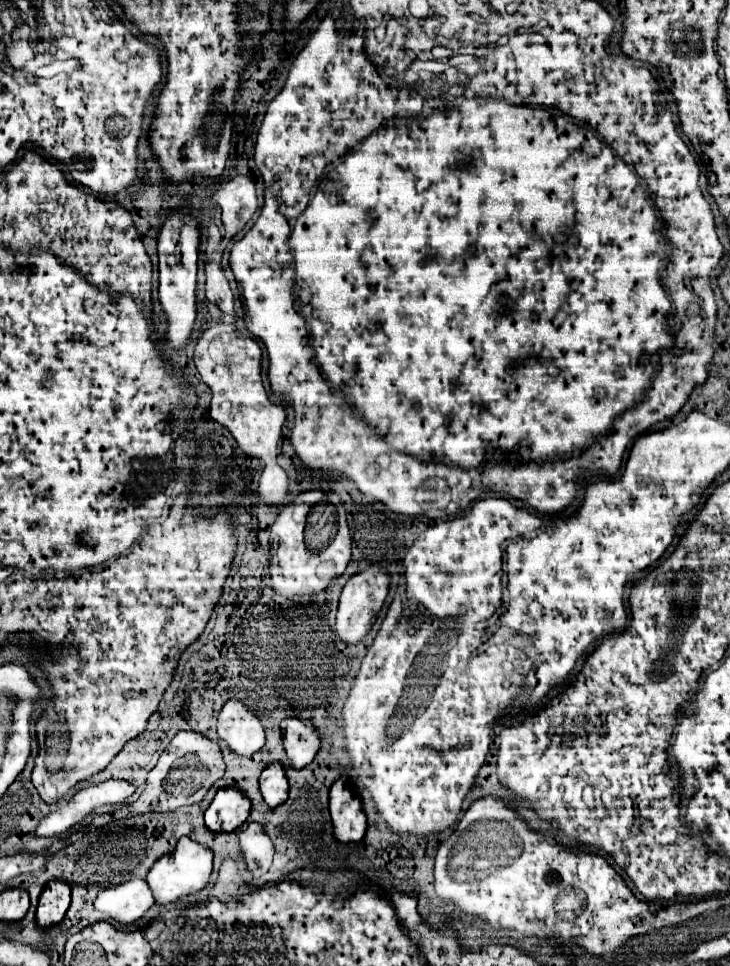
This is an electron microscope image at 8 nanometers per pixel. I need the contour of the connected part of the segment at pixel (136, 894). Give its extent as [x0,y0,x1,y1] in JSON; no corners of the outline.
[94,878,152,926]

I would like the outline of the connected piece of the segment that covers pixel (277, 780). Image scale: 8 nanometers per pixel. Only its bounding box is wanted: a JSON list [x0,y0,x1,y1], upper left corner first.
[260,762,288,808]

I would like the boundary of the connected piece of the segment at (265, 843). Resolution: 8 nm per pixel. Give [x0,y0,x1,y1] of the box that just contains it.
[238,824,274,868]

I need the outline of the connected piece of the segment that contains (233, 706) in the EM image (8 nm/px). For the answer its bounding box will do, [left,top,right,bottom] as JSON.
[218,700,264,756]

